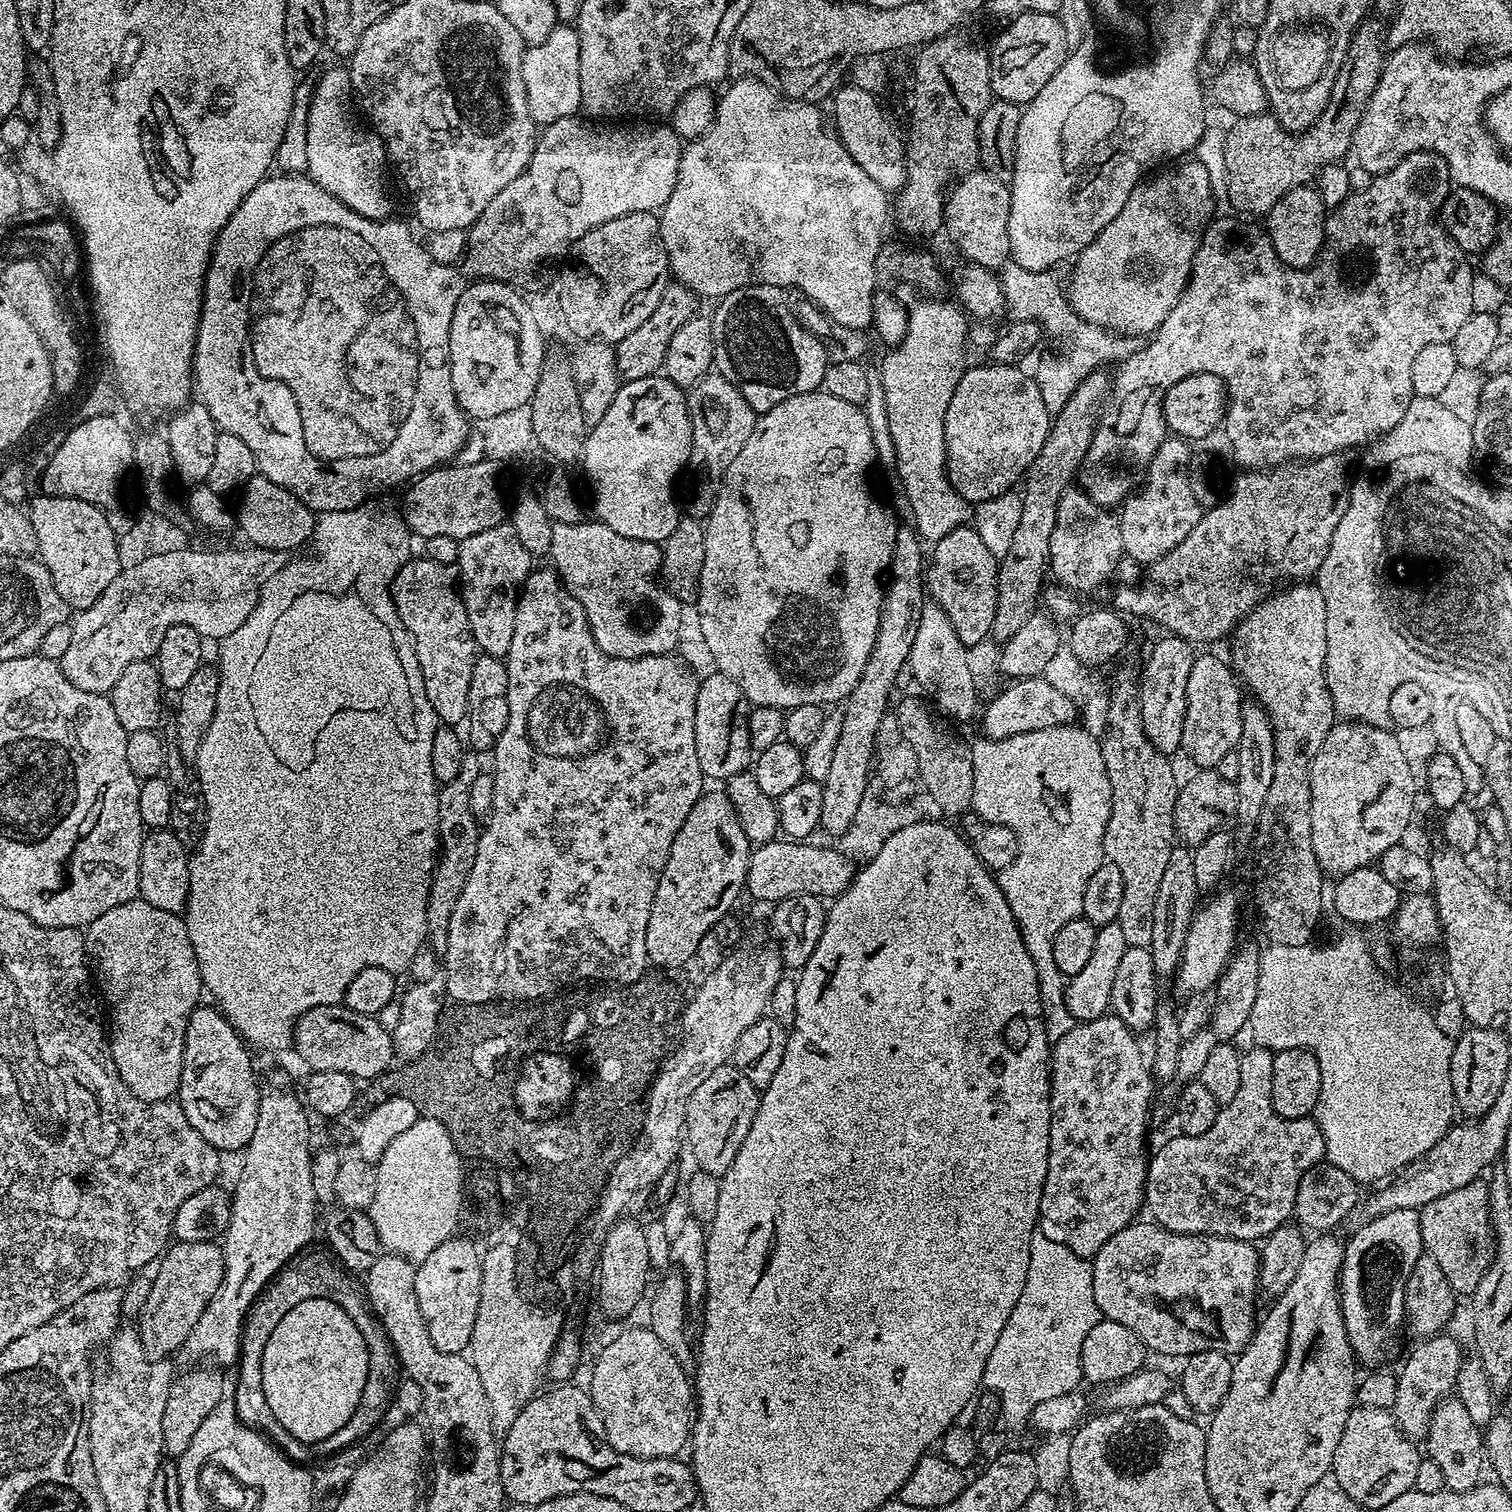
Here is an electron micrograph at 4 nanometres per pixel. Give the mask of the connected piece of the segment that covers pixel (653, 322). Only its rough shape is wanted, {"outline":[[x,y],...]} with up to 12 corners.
{"outline":[[666,286],[654,314],[614,346],[621,381],[663,369],[697,297]]}

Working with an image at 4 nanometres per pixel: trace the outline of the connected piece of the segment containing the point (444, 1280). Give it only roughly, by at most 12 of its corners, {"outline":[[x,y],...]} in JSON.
{"outline":[[457,1234],[416,1264],[418,1310],[440,1352],[472,1343],[481,1249]]}

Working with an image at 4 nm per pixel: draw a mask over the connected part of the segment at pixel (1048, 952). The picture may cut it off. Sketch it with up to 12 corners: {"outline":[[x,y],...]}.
{"outline":[[1075,723],[971,745],[971,811],[1015,832],[997,880],[1064,1004],[1054,938],[1105,859],[1112,791]]}

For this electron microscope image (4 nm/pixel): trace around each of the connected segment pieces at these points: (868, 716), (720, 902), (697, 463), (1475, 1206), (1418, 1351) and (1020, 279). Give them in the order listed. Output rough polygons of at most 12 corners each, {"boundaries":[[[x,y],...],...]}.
{"boundaries":[[[897,527],[875,646],[844,701],[819,831],[846,834],[924,605],[924,557]],[[723,791],[686,814],[646,926],[679,966],[748,880],[753,850]],[[725,376],[687,393],[689,520],[707,521],[717,485],[758,413]],[[1487,1183],[1419,1209],[1425,1253],[1453,1292],[1492,1261]],[[1449,1334],[1430,1336],[1398,1372],[1391,1413],[1409,1438],[1455,1389],[1462,1355]],[[1053,271],[999,273],[1013,320],[1065,340],[1034,379],[1049,415],[1092,372],[1140,353],[1143,337],[1086,323]]]}

